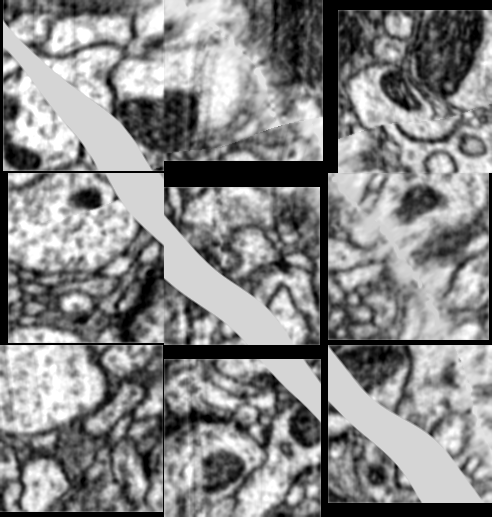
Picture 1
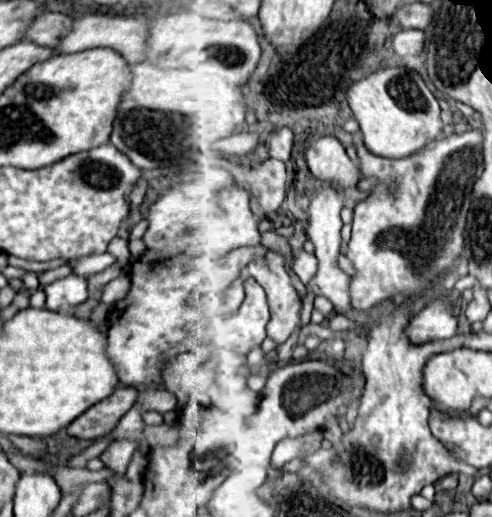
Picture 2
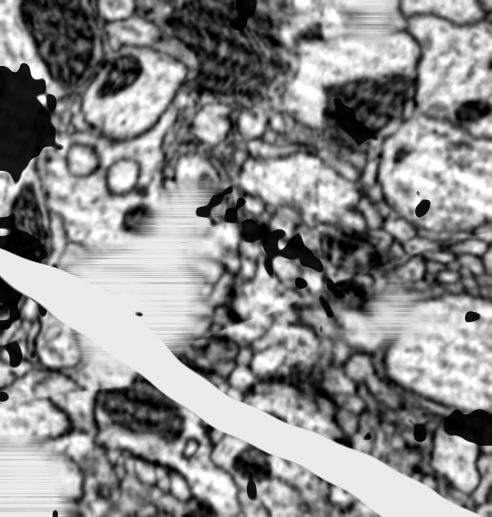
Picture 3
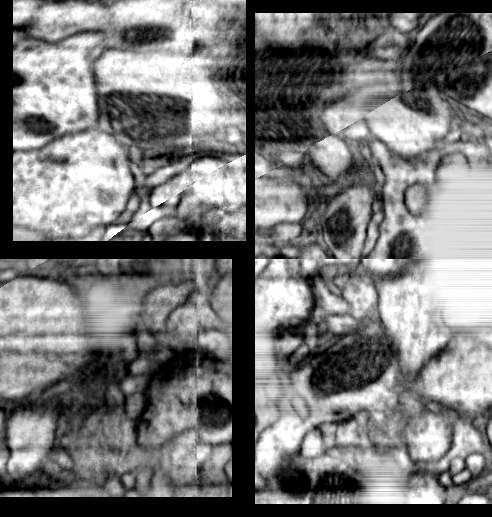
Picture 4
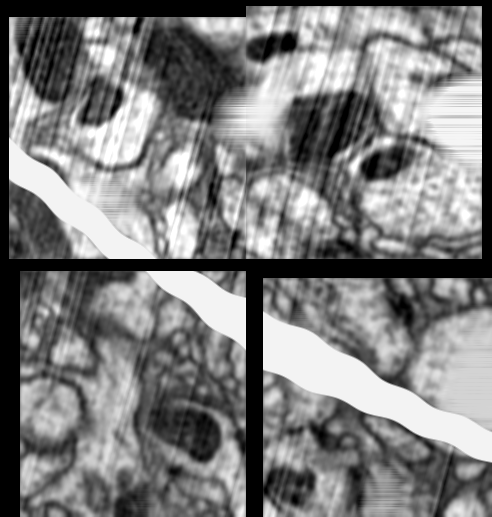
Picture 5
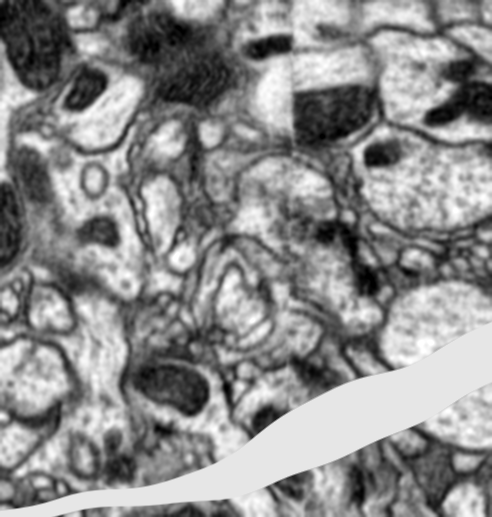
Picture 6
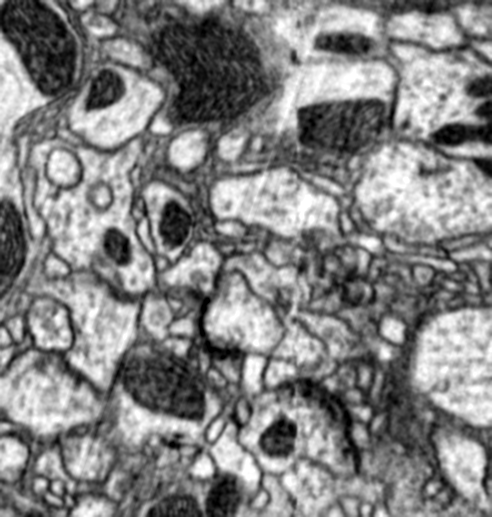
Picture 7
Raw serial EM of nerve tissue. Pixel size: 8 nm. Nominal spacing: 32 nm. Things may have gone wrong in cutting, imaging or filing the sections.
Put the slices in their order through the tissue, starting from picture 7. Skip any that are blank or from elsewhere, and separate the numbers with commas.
7, 4, 3, 1, 6, 5, 2

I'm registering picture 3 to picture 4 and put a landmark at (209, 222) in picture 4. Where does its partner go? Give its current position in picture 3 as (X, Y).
(332, 236)

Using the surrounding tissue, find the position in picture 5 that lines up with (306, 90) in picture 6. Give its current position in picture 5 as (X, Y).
(307, 95)

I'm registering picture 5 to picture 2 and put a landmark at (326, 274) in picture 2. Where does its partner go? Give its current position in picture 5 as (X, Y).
(176, 306)

